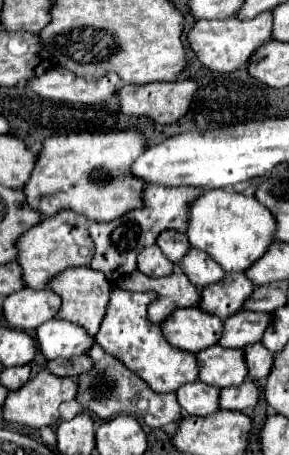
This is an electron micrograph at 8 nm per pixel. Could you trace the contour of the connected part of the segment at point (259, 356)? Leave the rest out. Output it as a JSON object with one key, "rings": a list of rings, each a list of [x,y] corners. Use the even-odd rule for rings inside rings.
{"rings":[[[247,344],[243,348],[245,352],[245,362],[247,362],[247,370],[249,370],[249,376],[253,380],[265,380],[267,378],[267,372],[271,370],[271,360],[273,360],[273,354],[267,352],[267,348],[263,348],[263,344]]]}

